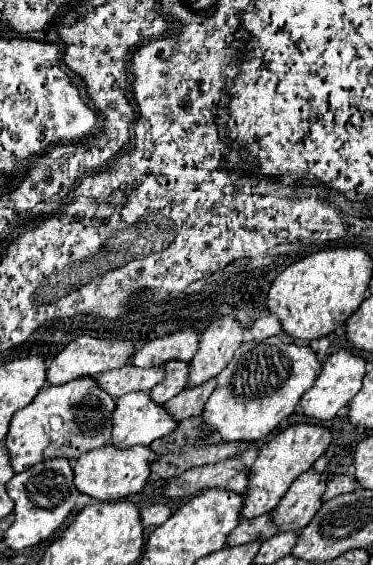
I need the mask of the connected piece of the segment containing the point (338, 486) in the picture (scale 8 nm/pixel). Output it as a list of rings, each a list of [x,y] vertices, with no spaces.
[[[335,475],[335,477],[331,477],[327,481],[327,489],[321,495],[321,499],[329,501],[329,499],[333,499],[337,495],[343,495],[343,493],[349,493],[349,491],[355,491],[355,489],[357,489],[357,481],[355,479],[347,477],[347,475]]]

